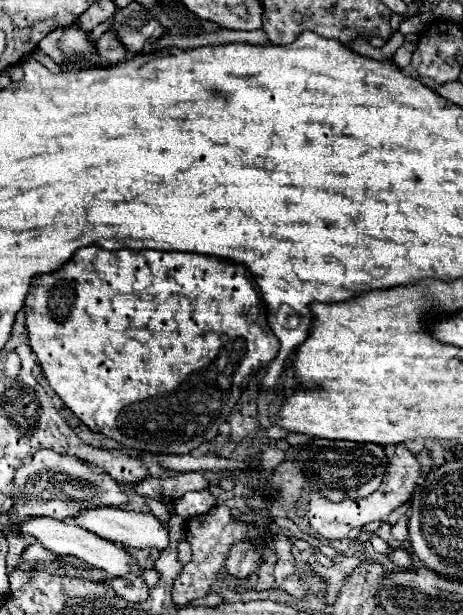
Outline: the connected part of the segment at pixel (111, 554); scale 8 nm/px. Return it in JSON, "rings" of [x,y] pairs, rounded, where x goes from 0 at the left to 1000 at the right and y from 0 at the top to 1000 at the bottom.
{"rings":[[[56,841],[52,847],[39,850],[39,860],[43,860],[43,867],[73,873],[82,883],[95,886],[95,893],[104,893],[104,896],[112,896],[121,902],[156,902],[156,906],[190,915],[190,919],[225,925],[233,935],[268,935],[268,932],[289,932],[294,928],[294,932],[302,932],[311,938],[320,954],[333,954],[333,948],[341,948],[346,935],[341,935],[337,925],[307,928],[294,919],[294,912],[285,912],[285,906],[276,906],[276,899],[268,899],[263,889],[255,889],[251,883],[229,880],[220,873],[207,873],[199,863],[186,863],[177,857],[164,857],[164,854],[151,854],[151,850],[112,844],[112,841]]]}

